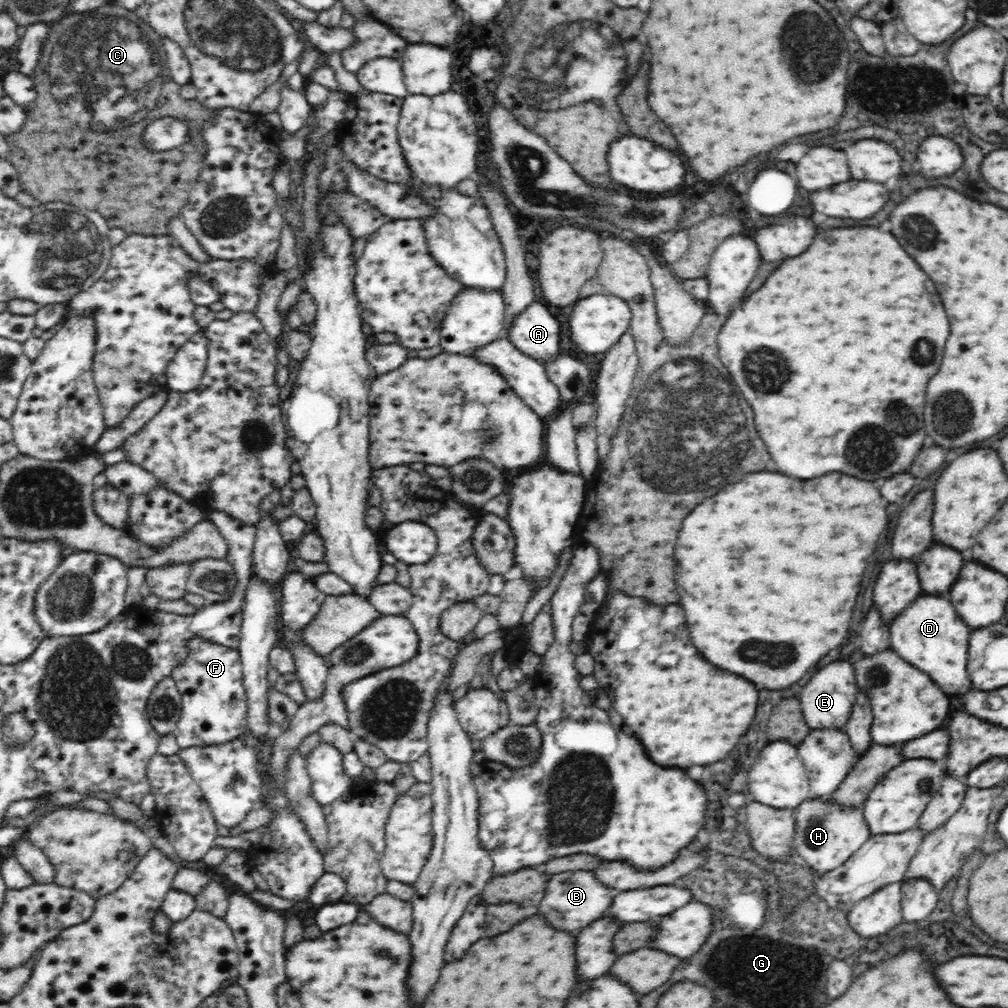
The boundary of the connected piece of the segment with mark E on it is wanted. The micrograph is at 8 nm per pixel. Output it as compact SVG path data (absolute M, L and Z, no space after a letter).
M832 662L818 670L810 682L800 692L800 704L804 719L810 729L836 728L844 729L850 719L850 712L856 702L856 680L852 664L848 662Z

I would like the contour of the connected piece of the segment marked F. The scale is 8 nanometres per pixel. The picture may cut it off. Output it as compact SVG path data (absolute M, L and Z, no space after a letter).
M202 637L188 639L188 652L171 672L181 694L181 716L172 735L180 749L225 744L248 731L248 706L239 650L211 643Z

